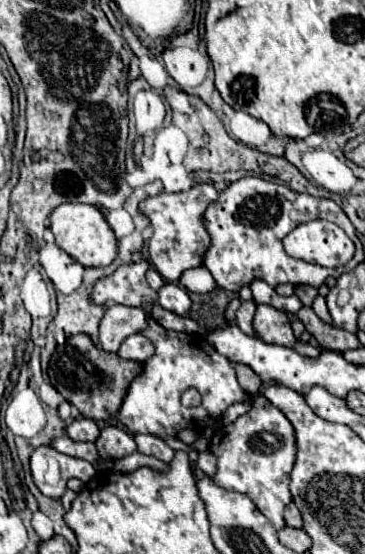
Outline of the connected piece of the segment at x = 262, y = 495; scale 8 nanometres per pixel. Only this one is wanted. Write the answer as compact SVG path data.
M259 393L245 415L213 433L209 451L217 457L217 473L213 481L223 489L249 495L273 527L283 529L283 509L291 503L289 475L295 463L295 433L289 419Z

